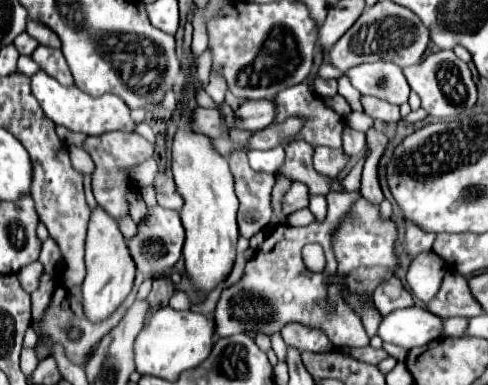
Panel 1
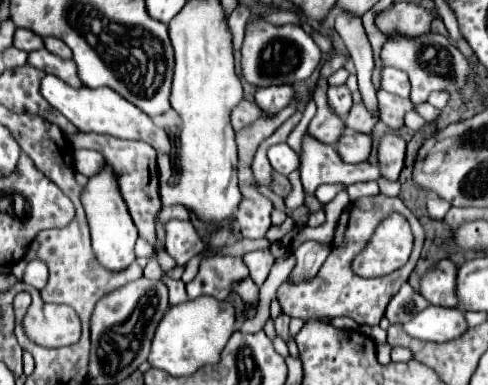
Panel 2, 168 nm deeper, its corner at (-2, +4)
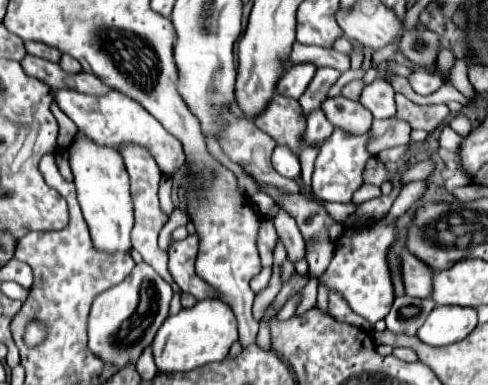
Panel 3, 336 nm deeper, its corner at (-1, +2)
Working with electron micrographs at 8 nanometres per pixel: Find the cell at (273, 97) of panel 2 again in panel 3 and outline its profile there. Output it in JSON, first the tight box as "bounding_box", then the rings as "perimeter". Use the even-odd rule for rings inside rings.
{"bounding_box":[276,65,318,99],"perimeter":[[[290,65],[290,69],[286,69],[282,79],[278,81],[276,91],[286,97],[298,99],[306,91],[316,69],[318,69],[316,65]]]}

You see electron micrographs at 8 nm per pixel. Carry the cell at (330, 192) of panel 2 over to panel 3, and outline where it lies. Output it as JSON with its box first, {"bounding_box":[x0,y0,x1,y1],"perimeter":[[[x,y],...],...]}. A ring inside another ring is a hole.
{"bounding_box":[312,129,372,203],"perimeter":[[[334,129],[330,139],[326,139],[326,145],[320,147],[320,153],[314,163],[314,173],[312,173],[312,189],[318,197],[324,201],[338,201],[338,203],[348,203],[352,199],[352,193],[364,183],[364,167],[372,159],[368,153],[366,145],[370,141],[370,133],[364,135],[352,135],[346,133],[344,129]]]}

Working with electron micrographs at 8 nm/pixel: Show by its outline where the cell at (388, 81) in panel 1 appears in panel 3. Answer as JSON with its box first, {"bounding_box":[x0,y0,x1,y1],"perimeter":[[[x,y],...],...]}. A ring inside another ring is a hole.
{"bounding_box":[410,73,444,95],"perimeter":[[[412,73],[410,75],[410,85],[416,93],[430,95],[444,85],[444,79],[438,77],[438,75],[430,75],[430,73]]]}

